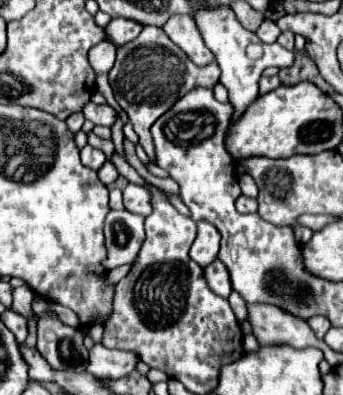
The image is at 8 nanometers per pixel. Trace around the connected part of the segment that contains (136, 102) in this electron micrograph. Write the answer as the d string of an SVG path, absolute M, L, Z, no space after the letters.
M144 26L136 40L118 48L116 62L110 70L110 86L114 90L114 98L118 106L128 114L136 134L140 136L140 146L146 150L150 160L154 162L154 144L150 136L150 126L164 114L172 104L190 92L192 88L212 88L220 78L218 64L206 64L204 68L192 64L188 56L172 40L158 30L156 26Z

